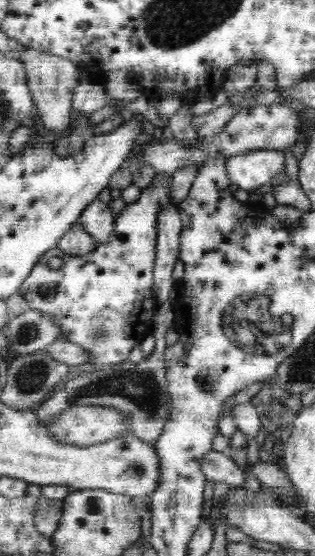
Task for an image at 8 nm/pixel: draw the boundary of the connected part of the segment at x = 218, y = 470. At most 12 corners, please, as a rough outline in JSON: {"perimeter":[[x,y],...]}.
{"perimeter":[[216,448],[202,456],[200,469],[214,483],[246,484],[244,468]]}

